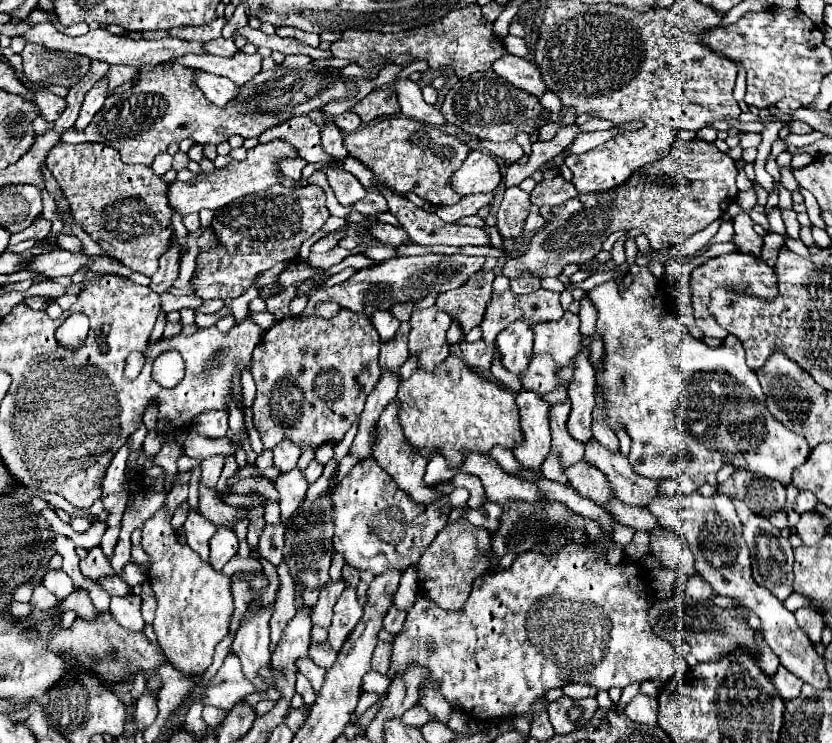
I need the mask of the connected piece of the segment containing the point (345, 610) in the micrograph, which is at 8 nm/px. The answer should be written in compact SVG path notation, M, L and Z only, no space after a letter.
M353 586L345 588L345 592L337 600L333 611L332 626L328 630L328 642L335 651L339 652L363 616L363 608L357 602Z

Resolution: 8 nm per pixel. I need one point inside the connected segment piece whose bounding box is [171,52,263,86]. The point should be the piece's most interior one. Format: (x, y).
(241, 69)

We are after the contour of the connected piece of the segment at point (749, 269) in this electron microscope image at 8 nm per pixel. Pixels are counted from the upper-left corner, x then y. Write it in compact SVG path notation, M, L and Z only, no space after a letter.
M733 252L733 254L723 254L717 258L707 260L705 264L697 266L691 272L691 304L695 308L695 320L697 320L697 328L703 332L706 337L725 339L729 333L717 326L717 322L713 322L713 318L709 318L707 306L709 306L709 294L713 288L717 288L721 282L729 282L731 286L737 286L737 290L749 290L749 294L753 292L755 296L761 296L765 300L775 298L777 296L777 284L775 284L777 276L773 274L773 268L767 266L761 258L751 256L751 254L743 254L743 252Z

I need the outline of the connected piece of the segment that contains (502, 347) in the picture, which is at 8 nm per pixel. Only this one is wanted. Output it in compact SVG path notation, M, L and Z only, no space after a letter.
M513 322L507 326L495 340L495 346L501 354L501 364L511 372L521 376L527 366L529 358L533 356L533 332L525 322Z

